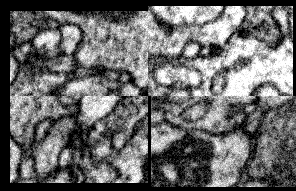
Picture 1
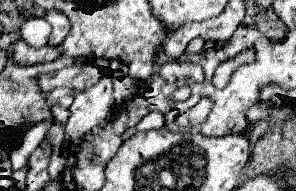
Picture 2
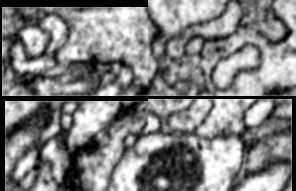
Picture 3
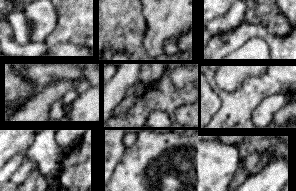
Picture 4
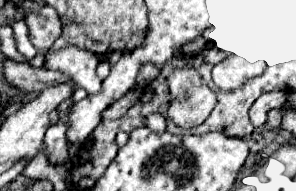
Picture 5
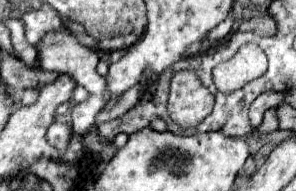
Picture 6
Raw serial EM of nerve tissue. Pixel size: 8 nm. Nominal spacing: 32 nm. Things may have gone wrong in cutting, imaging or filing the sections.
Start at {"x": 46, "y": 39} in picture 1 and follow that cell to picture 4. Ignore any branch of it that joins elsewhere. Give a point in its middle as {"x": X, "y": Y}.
{"x": 18, "y": 21}

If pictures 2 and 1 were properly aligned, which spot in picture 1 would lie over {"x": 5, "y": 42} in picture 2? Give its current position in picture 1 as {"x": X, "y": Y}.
{"x": 14, "y": 53}

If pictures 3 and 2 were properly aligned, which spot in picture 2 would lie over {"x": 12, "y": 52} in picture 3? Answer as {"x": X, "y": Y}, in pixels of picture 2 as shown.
{"x": 10, "y": 46}

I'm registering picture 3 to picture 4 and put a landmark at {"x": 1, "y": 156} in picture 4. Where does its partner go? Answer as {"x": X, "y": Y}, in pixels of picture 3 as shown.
{"x": 14, "y": 159}

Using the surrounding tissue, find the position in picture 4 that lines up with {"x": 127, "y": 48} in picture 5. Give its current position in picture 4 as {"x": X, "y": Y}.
{"x": 122, "y": 44}

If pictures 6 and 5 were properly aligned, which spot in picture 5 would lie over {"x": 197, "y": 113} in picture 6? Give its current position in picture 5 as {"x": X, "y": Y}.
{"x": 197, "y": 113}

